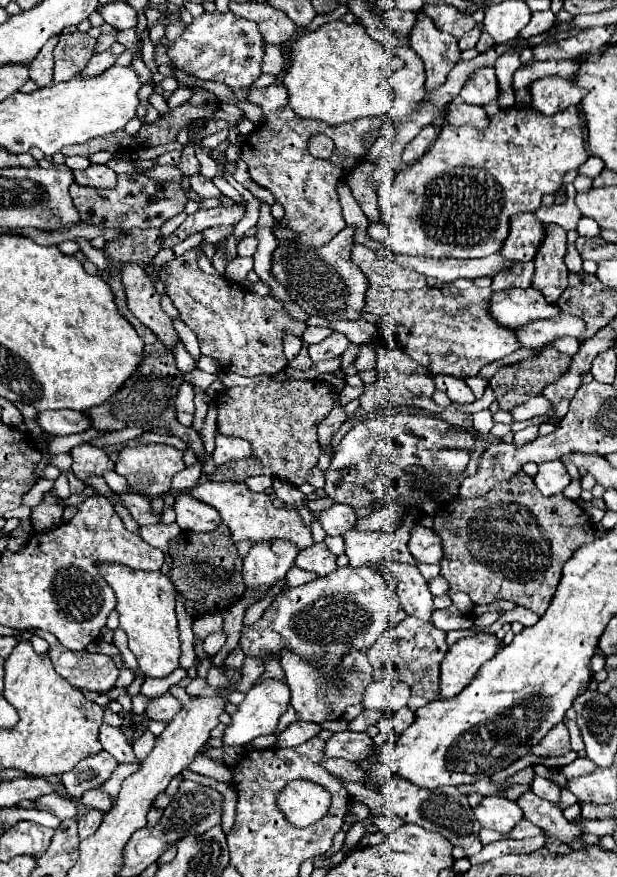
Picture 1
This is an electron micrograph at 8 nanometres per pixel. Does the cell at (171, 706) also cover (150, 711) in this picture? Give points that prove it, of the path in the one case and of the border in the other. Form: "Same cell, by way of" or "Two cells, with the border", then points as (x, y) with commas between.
Same cell, by way of (155, 708)

